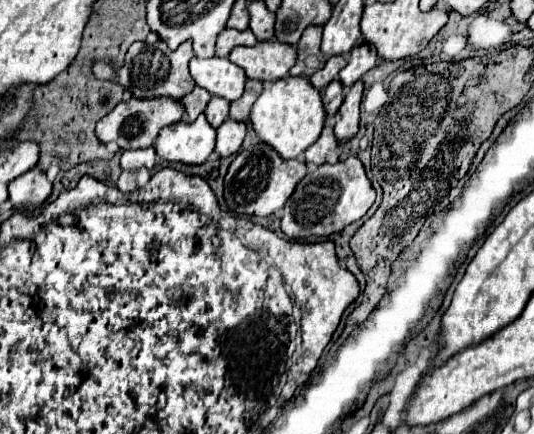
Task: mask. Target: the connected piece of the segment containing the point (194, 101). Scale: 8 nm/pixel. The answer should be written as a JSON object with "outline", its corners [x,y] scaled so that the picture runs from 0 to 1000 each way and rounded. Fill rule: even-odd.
{"outline":[[[365,203],[358,217],[350,217],[350,221],[339,230],[339,244],[346,249],[343,276],[346,276],[346,281],[361,281],[361,276],[384,253],[391,226],[395,226],[395,221],[388,217],[388,207],[369,207],[369,203]]]}

